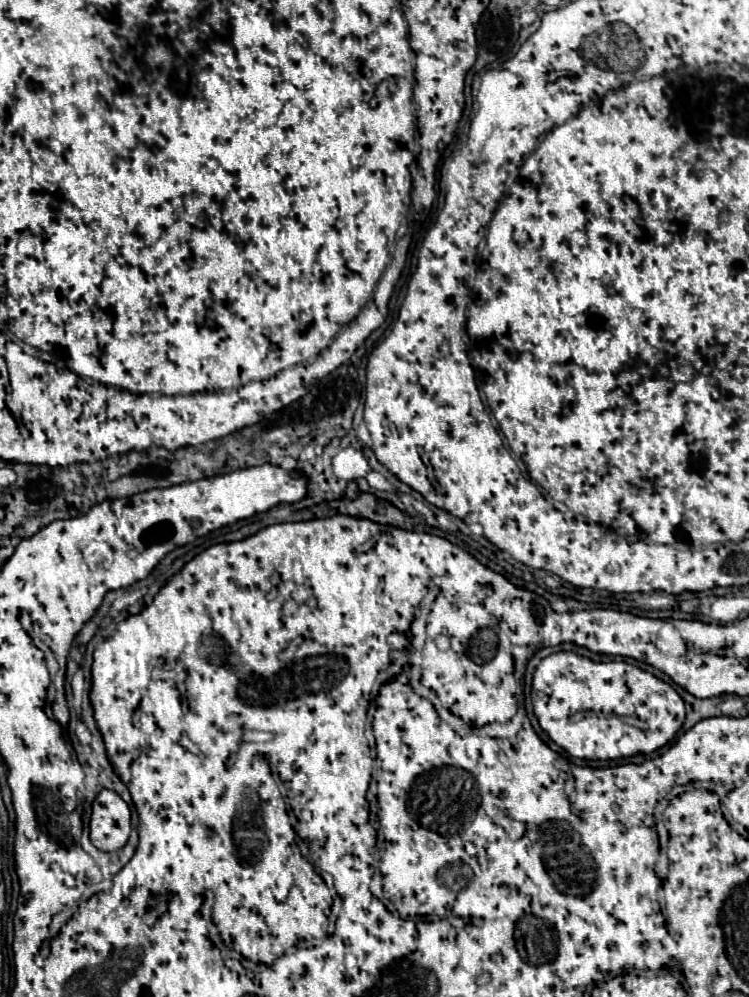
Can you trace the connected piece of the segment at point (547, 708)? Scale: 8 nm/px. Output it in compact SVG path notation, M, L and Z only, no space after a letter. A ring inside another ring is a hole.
M569 651L553 653L539 663L533 673L531 701L541 729L551 741L571 757L587 761L653 753L673 741L685 721L685 703L671 685L625 661L595 663ZM619 717L639 719L647 727L627 725Z

